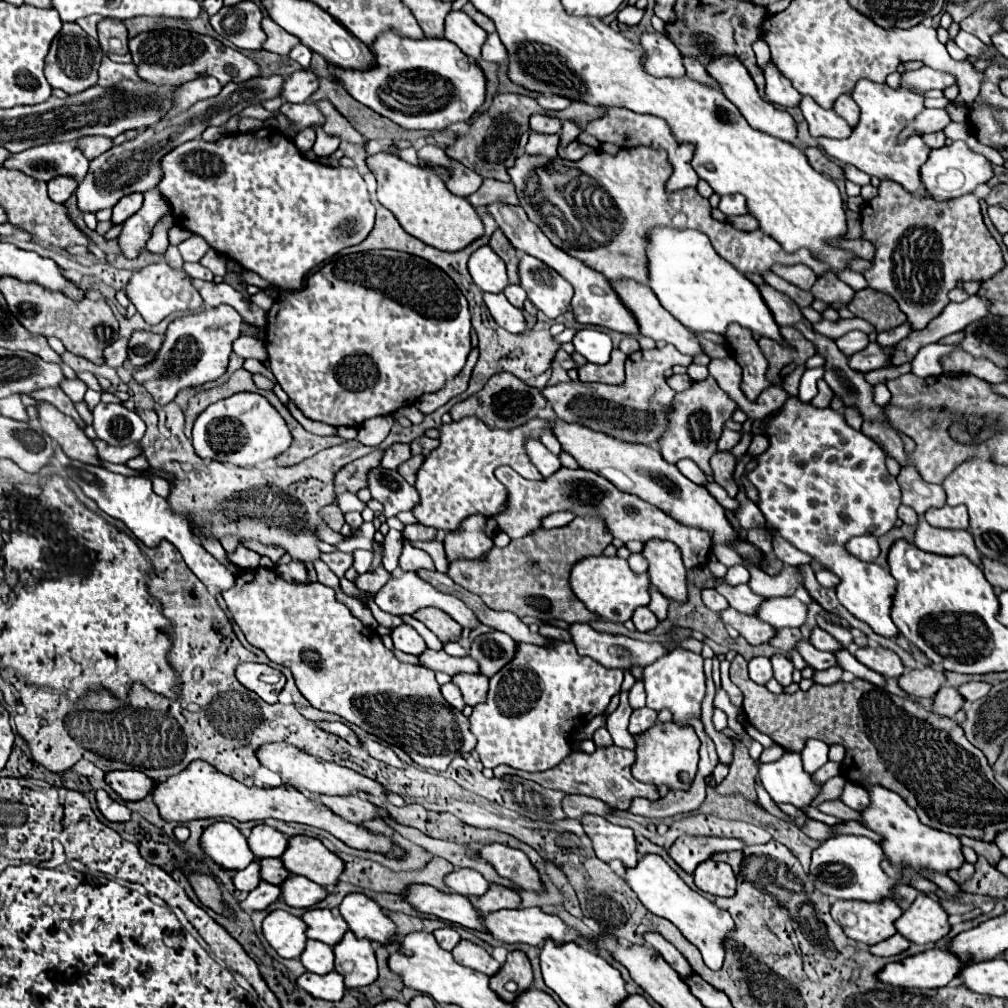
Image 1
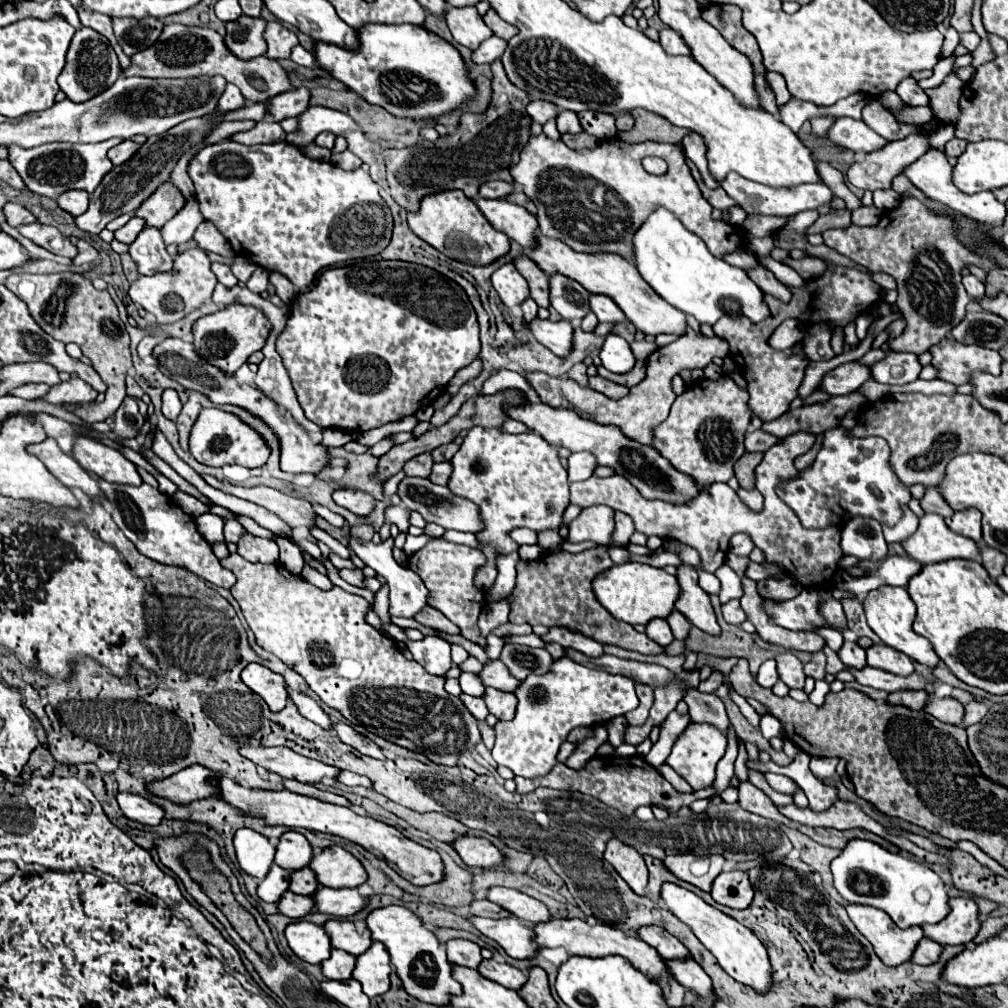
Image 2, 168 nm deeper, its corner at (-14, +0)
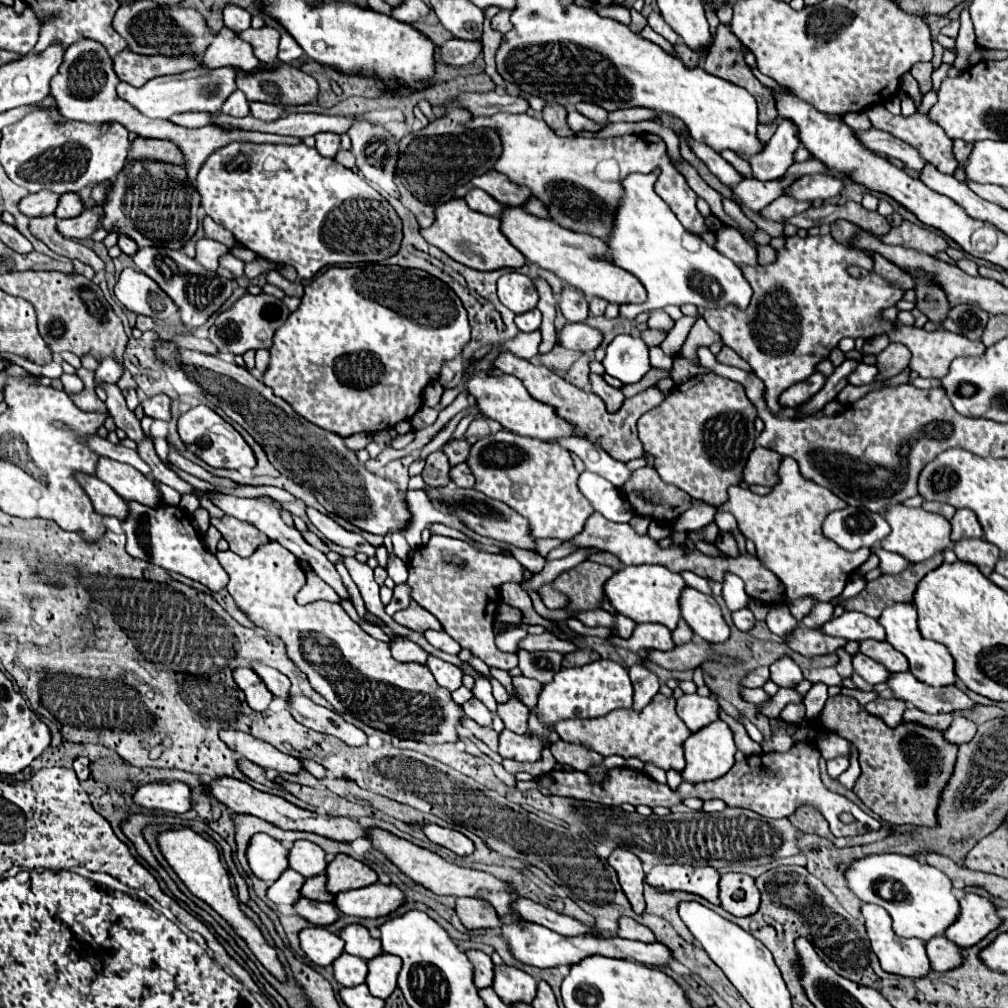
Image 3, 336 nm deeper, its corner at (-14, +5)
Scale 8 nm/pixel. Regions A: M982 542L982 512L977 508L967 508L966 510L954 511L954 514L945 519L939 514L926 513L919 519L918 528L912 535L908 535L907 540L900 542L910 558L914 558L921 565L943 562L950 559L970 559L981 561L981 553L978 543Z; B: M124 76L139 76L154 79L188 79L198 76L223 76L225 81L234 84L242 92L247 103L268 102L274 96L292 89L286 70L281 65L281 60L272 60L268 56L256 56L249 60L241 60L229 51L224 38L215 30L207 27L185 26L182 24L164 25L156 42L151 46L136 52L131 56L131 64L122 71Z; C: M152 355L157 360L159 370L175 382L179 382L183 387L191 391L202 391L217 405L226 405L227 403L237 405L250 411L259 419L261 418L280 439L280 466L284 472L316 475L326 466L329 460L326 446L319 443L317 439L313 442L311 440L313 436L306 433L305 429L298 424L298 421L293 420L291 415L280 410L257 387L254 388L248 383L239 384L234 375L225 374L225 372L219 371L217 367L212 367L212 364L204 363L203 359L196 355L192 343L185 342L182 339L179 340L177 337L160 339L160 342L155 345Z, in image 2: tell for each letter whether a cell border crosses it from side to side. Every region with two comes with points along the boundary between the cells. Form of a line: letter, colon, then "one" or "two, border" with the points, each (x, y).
A: two, border (944, 519), (943, 521), (953, 531), (971, 537), (977, 543)
B: one
C: one

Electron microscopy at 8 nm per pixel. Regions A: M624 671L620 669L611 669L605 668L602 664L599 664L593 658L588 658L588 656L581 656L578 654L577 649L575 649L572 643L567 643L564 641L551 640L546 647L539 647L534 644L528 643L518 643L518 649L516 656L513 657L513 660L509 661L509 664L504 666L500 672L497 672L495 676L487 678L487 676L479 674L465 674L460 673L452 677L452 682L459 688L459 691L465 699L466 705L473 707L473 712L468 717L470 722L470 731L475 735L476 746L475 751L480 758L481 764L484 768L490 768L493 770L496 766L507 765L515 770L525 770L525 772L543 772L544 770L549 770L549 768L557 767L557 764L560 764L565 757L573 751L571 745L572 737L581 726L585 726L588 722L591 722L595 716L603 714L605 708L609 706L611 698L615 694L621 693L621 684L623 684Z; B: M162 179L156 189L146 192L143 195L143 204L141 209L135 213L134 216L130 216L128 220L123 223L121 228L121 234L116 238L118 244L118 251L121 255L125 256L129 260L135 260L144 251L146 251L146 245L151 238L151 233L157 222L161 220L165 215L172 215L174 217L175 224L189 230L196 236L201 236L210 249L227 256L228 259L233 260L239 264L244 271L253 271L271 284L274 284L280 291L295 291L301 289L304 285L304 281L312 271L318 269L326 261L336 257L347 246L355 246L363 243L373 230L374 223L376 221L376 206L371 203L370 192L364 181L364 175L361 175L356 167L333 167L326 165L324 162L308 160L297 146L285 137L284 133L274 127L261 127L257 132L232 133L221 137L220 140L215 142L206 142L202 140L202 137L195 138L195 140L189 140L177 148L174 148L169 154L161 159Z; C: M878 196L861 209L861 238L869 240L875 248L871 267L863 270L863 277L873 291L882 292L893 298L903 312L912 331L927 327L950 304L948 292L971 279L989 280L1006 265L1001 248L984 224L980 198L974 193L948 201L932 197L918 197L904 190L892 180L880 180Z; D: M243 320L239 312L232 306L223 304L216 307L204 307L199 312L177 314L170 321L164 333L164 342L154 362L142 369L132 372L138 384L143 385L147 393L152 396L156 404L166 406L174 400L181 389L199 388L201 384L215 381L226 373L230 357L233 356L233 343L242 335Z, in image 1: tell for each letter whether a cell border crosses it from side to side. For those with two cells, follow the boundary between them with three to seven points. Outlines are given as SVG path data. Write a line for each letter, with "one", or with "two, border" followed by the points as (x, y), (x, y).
A: two, border (490, 678), (488, 680), (485, 701), (477, 703), (473, 707)
B: two, border (156, 189), (169, 204), (171, 213)
C: one
D: one

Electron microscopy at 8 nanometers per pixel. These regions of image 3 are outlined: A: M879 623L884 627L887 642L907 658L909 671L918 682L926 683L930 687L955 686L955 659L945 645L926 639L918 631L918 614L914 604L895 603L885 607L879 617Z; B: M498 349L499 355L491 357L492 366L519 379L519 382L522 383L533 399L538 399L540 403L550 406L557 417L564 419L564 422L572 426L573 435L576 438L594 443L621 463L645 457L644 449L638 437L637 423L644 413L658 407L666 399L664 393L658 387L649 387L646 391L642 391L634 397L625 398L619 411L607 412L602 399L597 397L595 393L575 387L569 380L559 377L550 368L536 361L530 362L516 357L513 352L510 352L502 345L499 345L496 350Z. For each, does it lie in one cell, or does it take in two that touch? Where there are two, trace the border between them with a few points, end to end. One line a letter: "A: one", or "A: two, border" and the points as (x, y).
A: one
B: one

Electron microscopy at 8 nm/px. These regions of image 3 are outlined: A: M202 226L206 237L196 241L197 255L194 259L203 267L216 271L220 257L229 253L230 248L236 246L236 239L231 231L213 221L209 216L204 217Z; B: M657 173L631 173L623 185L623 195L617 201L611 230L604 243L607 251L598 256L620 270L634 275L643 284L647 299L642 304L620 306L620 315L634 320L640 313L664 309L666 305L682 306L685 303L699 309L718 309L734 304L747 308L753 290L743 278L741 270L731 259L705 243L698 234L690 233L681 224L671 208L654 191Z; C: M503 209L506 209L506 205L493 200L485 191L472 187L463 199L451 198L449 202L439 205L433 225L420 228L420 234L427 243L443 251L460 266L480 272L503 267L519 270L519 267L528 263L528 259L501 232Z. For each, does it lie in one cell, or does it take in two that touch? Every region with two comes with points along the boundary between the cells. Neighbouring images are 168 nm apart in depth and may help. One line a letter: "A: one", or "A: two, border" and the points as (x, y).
A: two, border (206, 236), (218, 239), (229, 248)
B: one
C: two, border (464, 198), (463, 200), (471, 208), (499, 218)

